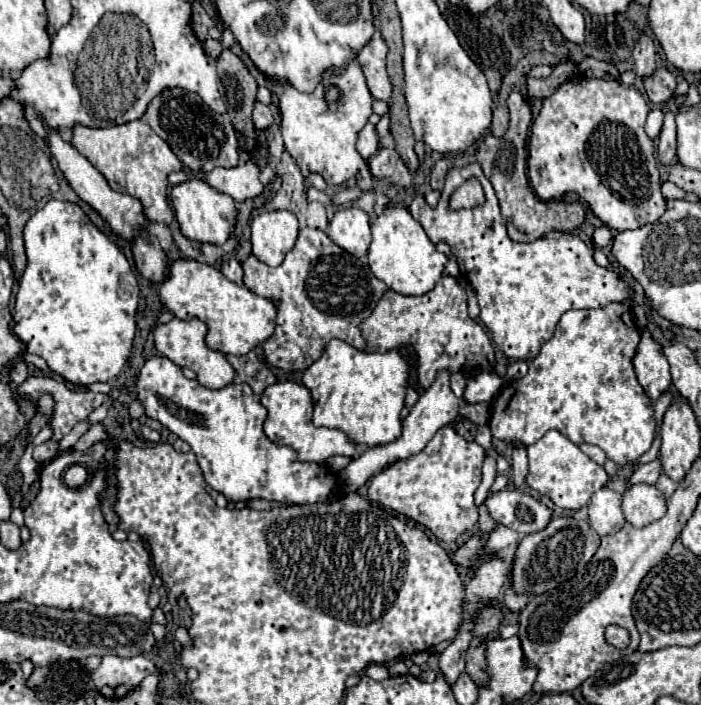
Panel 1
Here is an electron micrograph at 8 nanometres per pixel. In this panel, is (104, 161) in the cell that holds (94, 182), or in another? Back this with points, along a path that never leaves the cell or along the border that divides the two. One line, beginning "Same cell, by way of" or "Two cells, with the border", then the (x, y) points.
Two cells, with the border (71, 143), (103, 174), (107, 184), (113, 190), (131, 193)

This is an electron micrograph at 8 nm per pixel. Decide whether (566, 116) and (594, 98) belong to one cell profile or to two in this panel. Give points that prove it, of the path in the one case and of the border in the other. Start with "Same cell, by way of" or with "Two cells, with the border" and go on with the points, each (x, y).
Same cell, by way of (582, 109)

